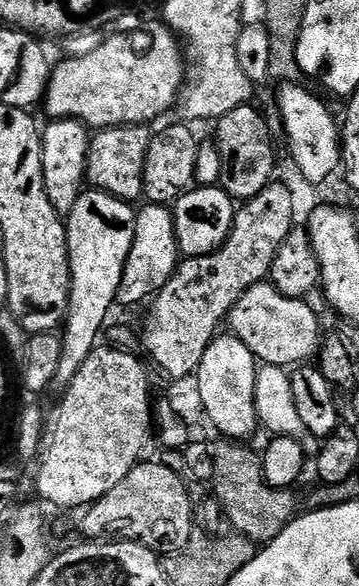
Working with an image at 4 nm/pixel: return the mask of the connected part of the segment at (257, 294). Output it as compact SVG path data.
M268 281L252 286L235 304L227 319L231 333L257 357L258 363L286 368L305 364L318 353L323 331L308 301L283 296Z

